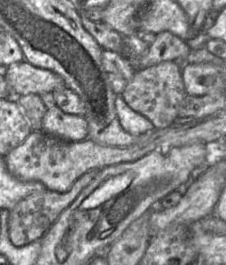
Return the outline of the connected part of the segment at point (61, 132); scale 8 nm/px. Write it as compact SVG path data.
M55 106L47 109L41 131L67 141L84 141L88 137L88 124L84 117L64 113Z

